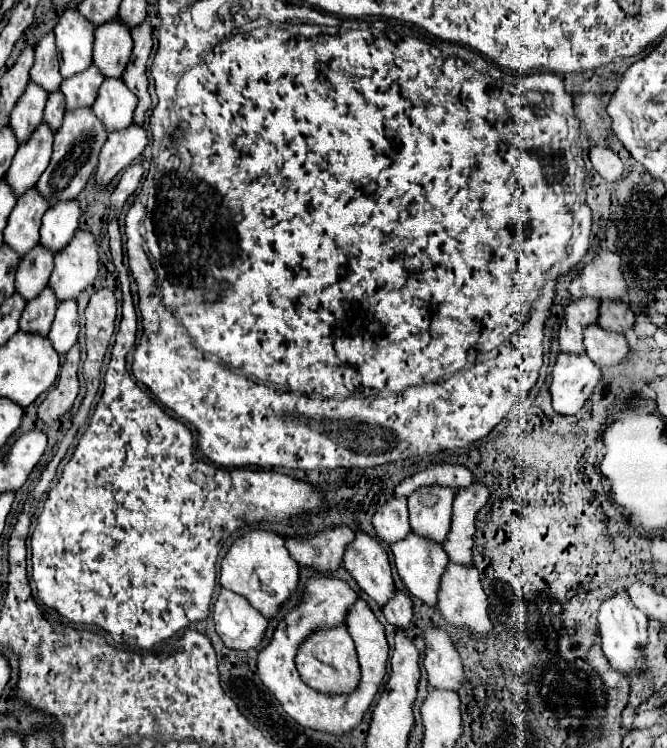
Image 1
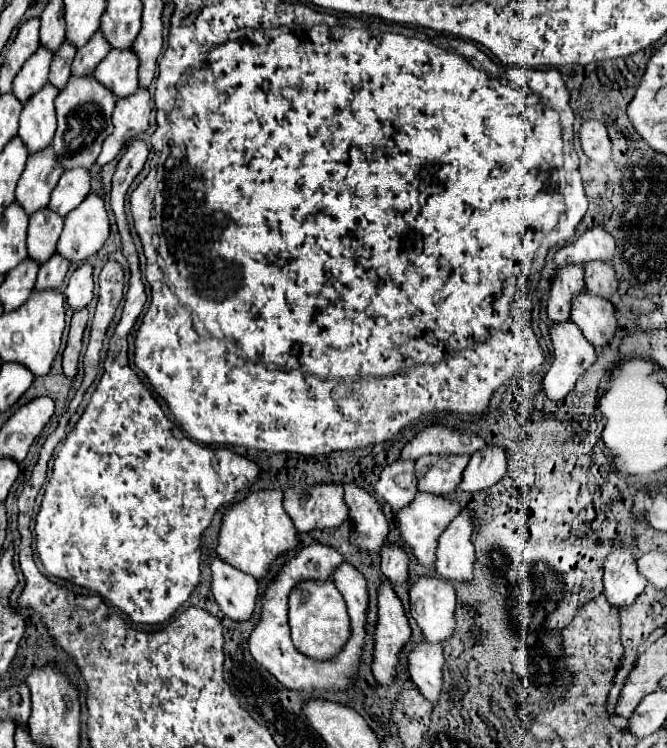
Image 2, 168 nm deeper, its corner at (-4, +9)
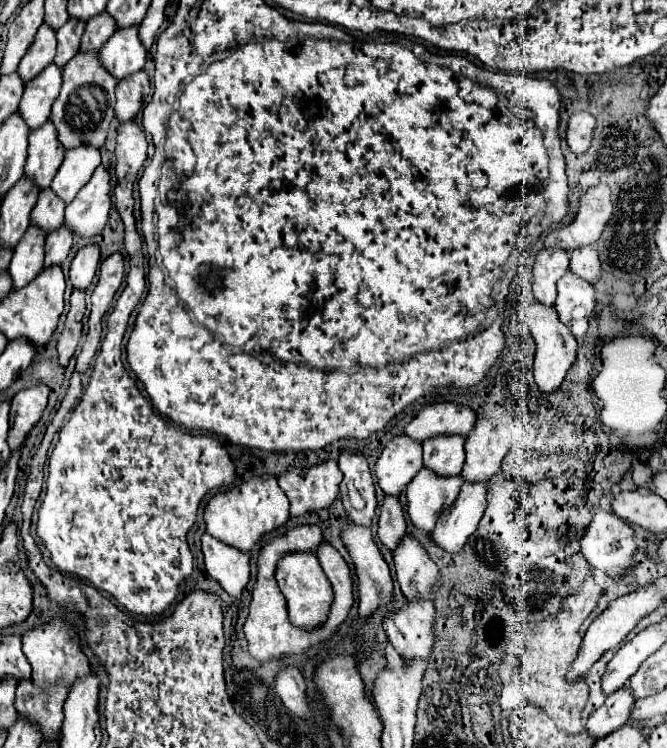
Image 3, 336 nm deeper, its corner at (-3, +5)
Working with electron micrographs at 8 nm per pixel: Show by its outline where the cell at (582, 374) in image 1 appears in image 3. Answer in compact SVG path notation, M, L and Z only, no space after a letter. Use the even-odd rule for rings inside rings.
M524 301L518 305L518 319L520 319L520 323L524 323L530 329L530 333L536 341L536 359L534 359L536 385L540 387L542 393L552 393L560 387L564 375L572 367L572 363L576 359L578 343L576 343L574 335L570 333L570 329L558 321L554 307L546 307L538 301Z

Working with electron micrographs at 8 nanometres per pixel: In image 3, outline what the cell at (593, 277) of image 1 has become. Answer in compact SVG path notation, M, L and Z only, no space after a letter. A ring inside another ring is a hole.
M604 183L592 185L582 197L576 217L570 225L554 229L546 235L546 249L560 247L564 251L572 251L582 245L594 245L608 219L612 217L612 205L610 205L610 189Z

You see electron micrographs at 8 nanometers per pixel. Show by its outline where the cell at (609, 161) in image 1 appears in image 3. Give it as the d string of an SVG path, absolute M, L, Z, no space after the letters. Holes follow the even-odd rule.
M572 113L568 119L566 127L566 141L570 151L574 153L584 153L590 147L592 141L592 131L594 131L596 119L590 113Z

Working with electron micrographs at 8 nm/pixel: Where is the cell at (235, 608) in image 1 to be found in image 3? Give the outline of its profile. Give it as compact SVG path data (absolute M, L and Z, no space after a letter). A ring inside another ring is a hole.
M208 533L202 535L202 553L208 575L214 577L228 595L240 597L250 579L248 553L242 553Z

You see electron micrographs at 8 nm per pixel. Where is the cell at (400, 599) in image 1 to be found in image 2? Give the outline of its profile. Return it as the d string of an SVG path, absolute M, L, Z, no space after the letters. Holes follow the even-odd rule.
M387 545L381 551L381 575L391 583L391 585L407 585L409 583L409 573L407 573L409 557L403 553L403 549Z

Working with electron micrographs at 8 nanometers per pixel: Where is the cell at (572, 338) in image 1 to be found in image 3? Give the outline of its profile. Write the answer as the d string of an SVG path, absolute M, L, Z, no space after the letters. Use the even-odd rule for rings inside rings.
M542 249L532 267L532 291L534 297L544 305L554 305L556 281L566 275L570 255L564 249Z

